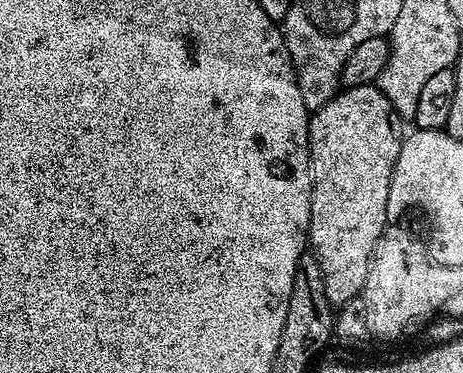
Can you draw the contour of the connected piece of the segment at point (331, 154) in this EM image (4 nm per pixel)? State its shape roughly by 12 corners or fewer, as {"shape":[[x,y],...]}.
{"shape":[[376,85],[308,120],[308,241],[333,305],[363,292],[402,142]]}

